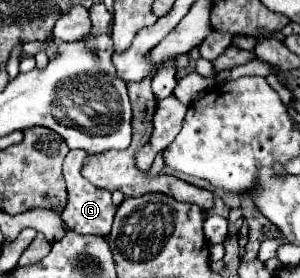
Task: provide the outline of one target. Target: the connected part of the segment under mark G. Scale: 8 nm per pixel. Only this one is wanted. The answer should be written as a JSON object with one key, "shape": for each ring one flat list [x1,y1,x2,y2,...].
{"shape":[[69,151,69,155,65,157,63,163,63,177,67,183,67,191,69,191,69,203,65,207,65,211,61,213,63,223,67,225,69,231,75,233,91,233,91,235,107,235,111,231,111,223,115,217,115,205,111,203,111,193,105,189,97,189,95,185,91,185,83,175,81,175,81,167,83,161,89,155,85,151]]}

